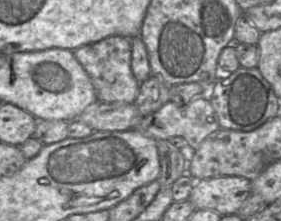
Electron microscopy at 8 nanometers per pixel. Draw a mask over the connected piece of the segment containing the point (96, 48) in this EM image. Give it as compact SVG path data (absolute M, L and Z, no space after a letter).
M110 36L86 44L73 51L95 89L97 101L104 103L134 103L140 83L131 70L131 41L122 36Z

